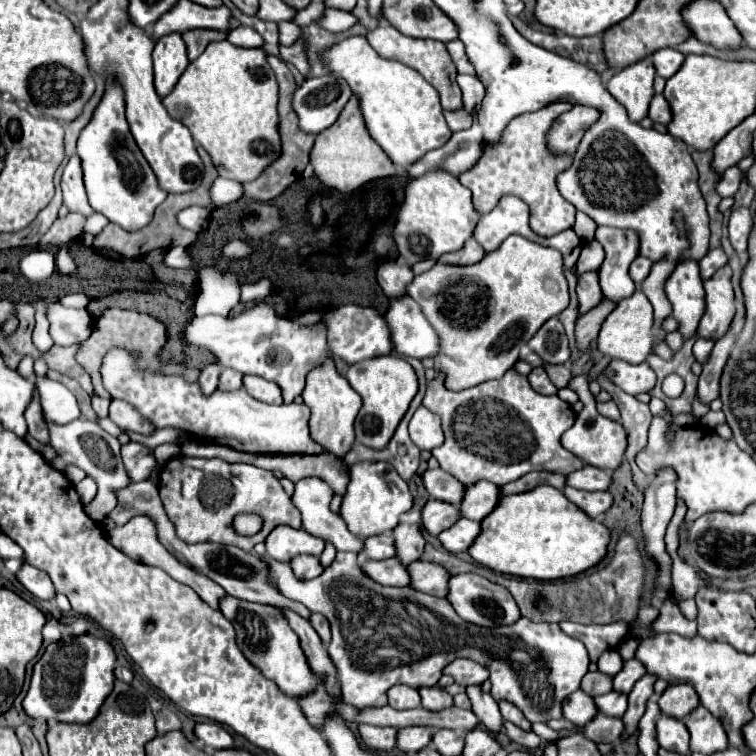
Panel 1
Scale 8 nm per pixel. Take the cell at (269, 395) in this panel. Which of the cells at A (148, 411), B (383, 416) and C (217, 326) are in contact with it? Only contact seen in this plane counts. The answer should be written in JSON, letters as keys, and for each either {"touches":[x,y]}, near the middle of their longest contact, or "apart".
{"A":{"touches":[259,399]},"B":"apart","C":{"touches":[269,380]}}

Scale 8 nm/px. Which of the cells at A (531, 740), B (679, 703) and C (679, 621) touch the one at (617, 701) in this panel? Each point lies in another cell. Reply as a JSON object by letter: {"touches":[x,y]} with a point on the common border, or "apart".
{"A":"apart","B":"apart","C":"apart"}

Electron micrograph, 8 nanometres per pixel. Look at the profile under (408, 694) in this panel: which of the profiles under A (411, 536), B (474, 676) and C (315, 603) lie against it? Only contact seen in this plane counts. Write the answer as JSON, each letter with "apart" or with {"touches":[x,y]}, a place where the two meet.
{"A":"apart","B":"apart","C":{"touches":[395,685]}}

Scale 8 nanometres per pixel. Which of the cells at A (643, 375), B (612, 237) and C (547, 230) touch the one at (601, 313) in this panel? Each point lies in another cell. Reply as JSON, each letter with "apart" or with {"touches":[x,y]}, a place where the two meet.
{"A":"apart","B":{"touches":[610,301]},"C":"apart"}

